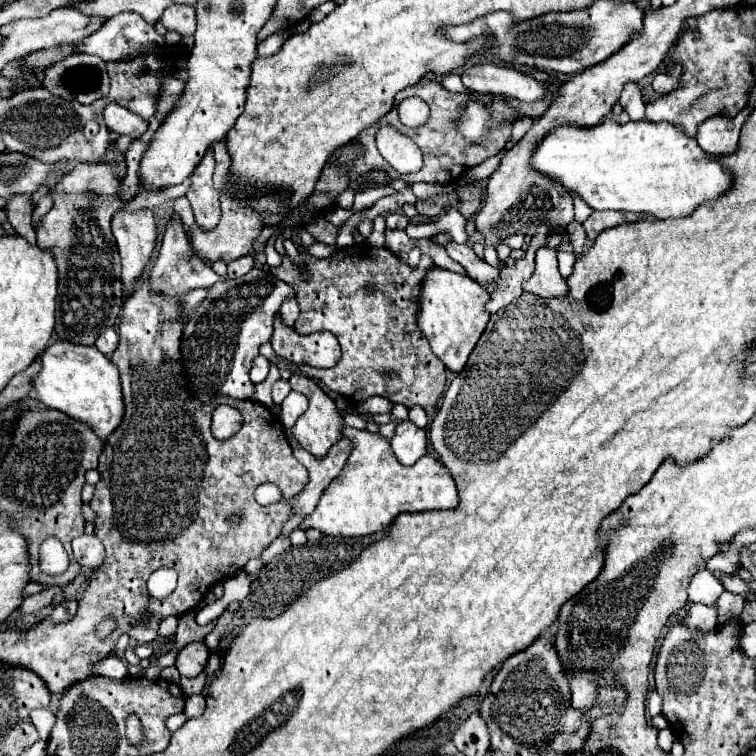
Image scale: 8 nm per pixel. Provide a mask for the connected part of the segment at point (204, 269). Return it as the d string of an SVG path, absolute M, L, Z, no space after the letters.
M175 214L169 224L167 224L167 230L165 230L165 236L163 236L163 244L161 244L161 250L159 250L159 258L155 262L155 266L151 268L151 276L147 278L149 286L153 290L159 290L161 294L165 296L183 296L195 288L211 288L215 286L217 282L221 282L225 278L217 276L211 266L203 264L197 254L193 254L191 250L191 244L185 236L185 230L183 230L183 222L181 218Z

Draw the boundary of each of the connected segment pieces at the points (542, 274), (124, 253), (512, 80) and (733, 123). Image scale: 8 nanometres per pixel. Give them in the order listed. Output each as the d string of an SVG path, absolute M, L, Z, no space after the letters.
M539 248L535 256L535 272L523 282L523 290L537 294L541 298L561 298L567 296L567 282L557 270L557 250Z
M119 210L111 222L113 236L117 240L121 266L123 266L123 290L127 292L135 280L143 274L151 252L157 244L157 226L151 210L125 212Z
M477 64L463 72L461 80L467 90L477 94L501 94L511 96L521 102L537 102L547 92L547 82L537 82L513 68L503 68L495 64Z
M743 110L739 112L735 118L723 118L723 116L715 116L715 118L707 118L699 130L697 130L697 142L699 146L713 156L721 156L723 152L735 152L735 142L739 140L739 132L743 122L749 118L751 110Z

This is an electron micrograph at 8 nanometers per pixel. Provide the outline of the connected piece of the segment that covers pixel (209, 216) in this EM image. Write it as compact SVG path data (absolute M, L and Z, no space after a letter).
M207 150L201 164L195 168L191 176L191 188L187 192L187 200L191 202L195 222L201 230L211 230L221 220L221 208L219 208L219 194L213 186L213 170L215 170L215 158L213 150Z

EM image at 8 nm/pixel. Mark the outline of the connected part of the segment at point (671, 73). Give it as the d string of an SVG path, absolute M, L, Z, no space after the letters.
M671 66L667 72L659 72L653 80L653 90L659 94L669 94L671 90L677 88L679 74L681 74L681 66Z

